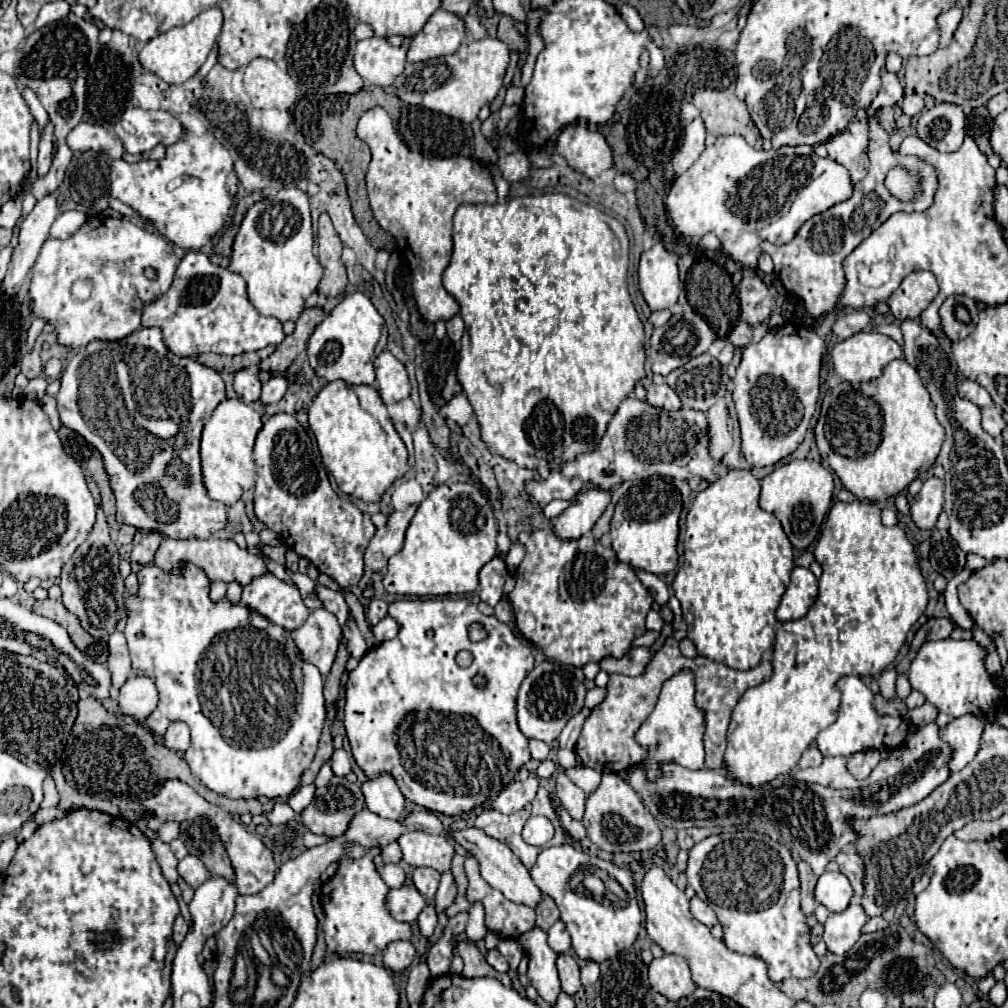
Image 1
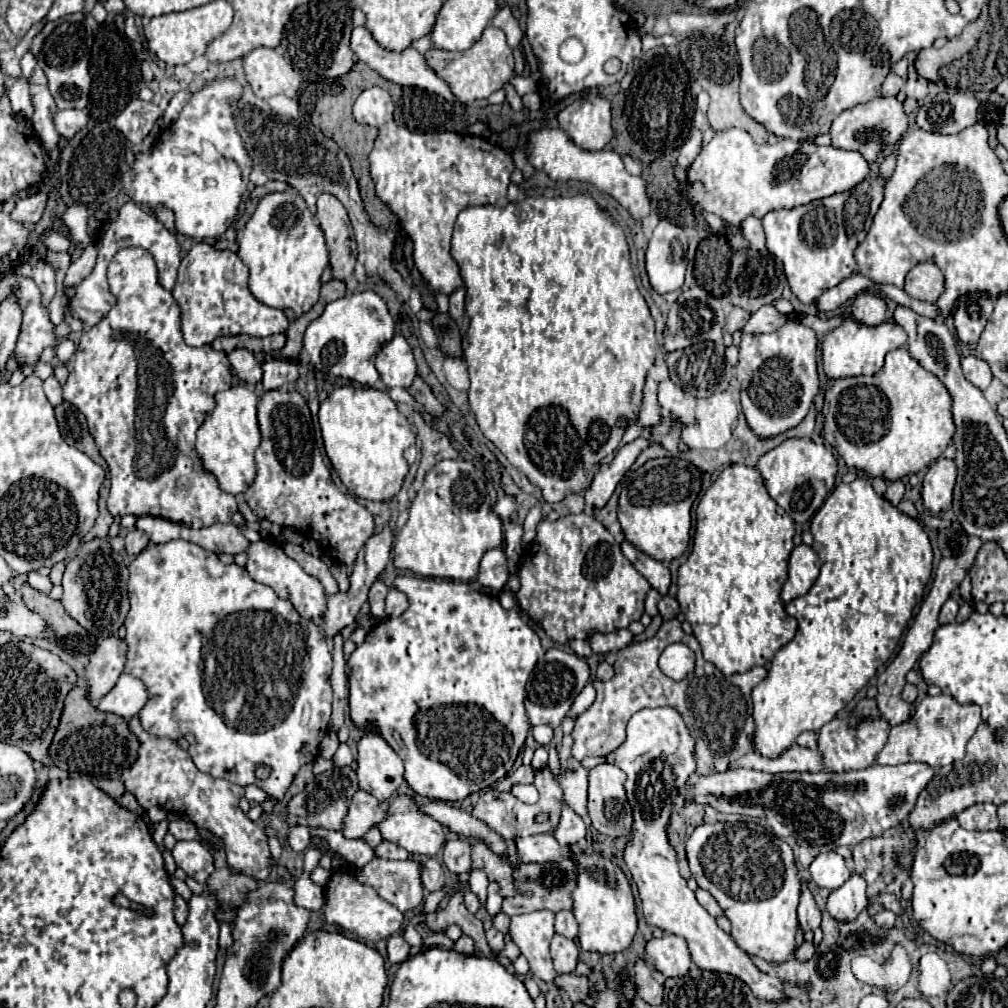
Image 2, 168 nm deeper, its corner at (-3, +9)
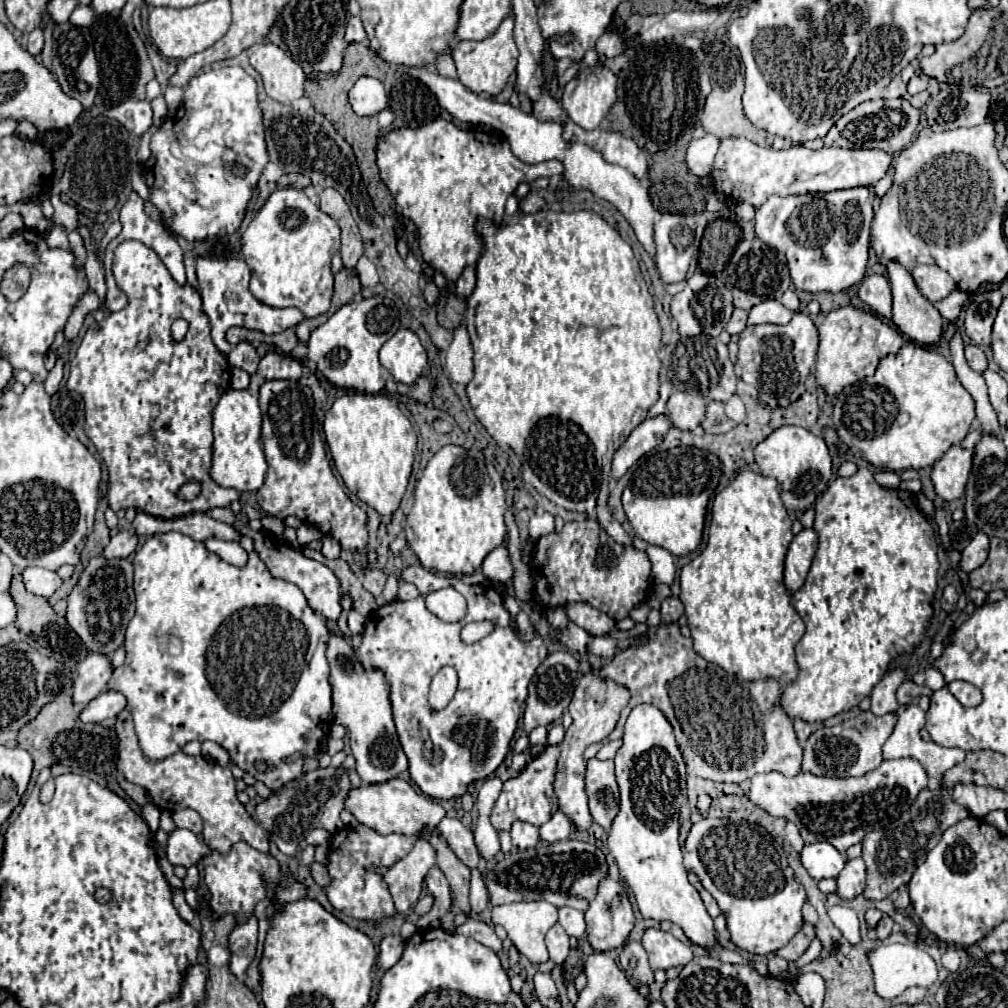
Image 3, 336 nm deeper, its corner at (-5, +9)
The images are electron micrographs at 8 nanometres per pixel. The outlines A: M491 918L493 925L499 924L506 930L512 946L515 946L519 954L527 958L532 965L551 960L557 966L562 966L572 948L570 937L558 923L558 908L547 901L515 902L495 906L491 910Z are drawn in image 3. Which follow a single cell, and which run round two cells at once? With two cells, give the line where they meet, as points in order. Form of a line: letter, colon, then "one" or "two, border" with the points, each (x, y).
A: two, border (557, 923), (544, 934), (543, 938), (549, 959)

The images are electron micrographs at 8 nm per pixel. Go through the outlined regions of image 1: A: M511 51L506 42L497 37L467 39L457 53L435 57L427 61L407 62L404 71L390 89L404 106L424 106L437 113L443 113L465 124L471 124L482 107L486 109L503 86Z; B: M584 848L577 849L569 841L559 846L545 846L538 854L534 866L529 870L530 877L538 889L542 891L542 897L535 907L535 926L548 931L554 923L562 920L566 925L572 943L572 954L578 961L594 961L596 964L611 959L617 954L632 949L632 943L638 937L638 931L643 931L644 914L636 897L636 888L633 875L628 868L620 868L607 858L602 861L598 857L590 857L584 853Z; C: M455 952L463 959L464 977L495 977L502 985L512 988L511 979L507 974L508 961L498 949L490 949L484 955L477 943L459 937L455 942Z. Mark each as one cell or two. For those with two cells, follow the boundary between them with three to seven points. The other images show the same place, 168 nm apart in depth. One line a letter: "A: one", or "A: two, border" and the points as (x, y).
A: one
B: two, border (543, 894), (547, 894), (555, 903), (560, 919)
C: two, border (485, 955), (486, 961), (492, 967), (499, 972), (506, 973)

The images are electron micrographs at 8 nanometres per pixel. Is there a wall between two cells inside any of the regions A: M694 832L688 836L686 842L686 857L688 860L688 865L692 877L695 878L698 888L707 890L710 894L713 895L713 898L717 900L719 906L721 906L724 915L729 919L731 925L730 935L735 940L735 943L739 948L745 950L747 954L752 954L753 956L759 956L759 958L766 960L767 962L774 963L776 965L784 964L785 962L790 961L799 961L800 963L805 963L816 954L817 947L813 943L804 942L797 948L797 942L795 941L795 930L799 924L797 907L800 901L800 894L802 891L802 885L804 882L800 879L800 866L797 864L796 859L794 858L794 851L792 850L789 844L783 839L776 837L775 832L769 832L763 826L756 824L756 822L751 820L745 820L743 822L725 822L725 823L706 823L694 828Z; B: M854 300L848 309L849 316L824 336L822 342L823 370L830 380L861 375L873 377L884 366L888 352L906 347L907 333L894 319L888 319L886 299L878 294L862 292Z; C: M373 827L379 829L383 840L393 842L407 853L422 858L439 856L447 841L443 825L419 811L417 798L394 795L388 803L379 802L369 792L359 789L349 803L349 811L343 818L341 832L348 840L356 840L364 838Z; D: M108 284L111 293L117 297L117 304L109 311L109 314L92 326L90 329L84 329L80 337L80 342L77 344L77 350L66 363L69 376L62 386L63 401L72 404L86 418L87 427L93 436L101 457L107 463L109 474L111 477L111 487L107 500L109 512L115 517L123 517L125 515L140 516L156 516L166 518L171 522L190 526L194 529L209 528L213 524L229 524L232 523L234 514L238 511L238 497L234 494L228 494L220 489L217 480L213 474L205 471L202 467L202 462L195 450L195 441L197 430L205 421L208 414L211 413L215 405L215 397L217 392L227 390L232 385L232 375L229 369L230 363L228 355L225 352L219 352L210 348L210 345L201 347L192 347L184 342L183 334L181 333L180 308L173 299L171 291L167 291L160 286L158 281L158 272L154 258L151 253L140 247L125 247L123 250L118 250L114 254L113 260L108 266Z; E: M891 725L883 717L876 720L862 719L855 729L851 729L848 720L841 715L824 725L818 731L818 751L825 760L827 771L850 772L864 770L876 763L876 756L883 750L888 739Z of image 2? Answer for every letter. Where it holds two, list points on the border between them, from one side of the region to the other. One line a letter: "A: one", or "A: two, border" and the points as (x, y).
A: one
B: two, border (849, 316), (867, 325), (876, 325), (887, 320)
C: two, border (388, 803), (388, 815), (375, 826)
D: one
E: one

